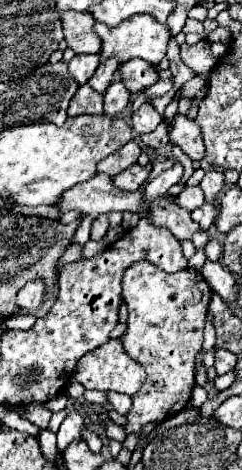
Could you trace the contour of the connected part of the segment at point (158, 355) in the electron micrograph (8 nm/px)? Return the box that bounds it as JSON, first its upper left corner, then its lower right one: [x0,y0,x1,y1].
[120,260,212,436]

